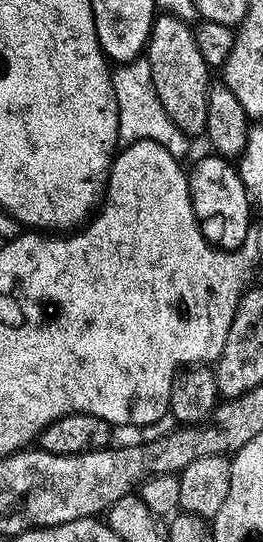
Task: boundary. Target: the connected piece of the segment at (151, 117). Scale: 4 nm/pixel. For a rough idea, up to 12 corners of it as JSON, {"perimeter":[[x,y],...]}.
{"perimeter":[[146,59],[112,71],[120,141],[186,161],[192,137],[165,114]]}

